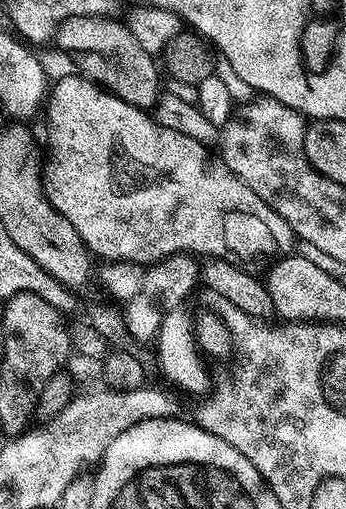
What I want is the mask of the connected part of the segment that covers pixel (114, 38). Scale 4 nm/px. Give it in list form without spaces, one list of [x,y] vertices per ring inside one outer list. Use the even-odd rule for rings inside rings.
[[[92,16],[70,20],[58,31],[56,42],[64,52],[72,54],[73,63],[81,75],[85,76],[87,80],[93,80],[95,84],[105,88],[114,96],[119,96],[124,102],[143,110],[153,109],[153,104],[159,103],[164,92],[164,80],[162,84],[164,76],[160,71],[159,61],[145,50],[145,46],[136,40],[129,27],[123,21],[121,24],[118,18]]]

